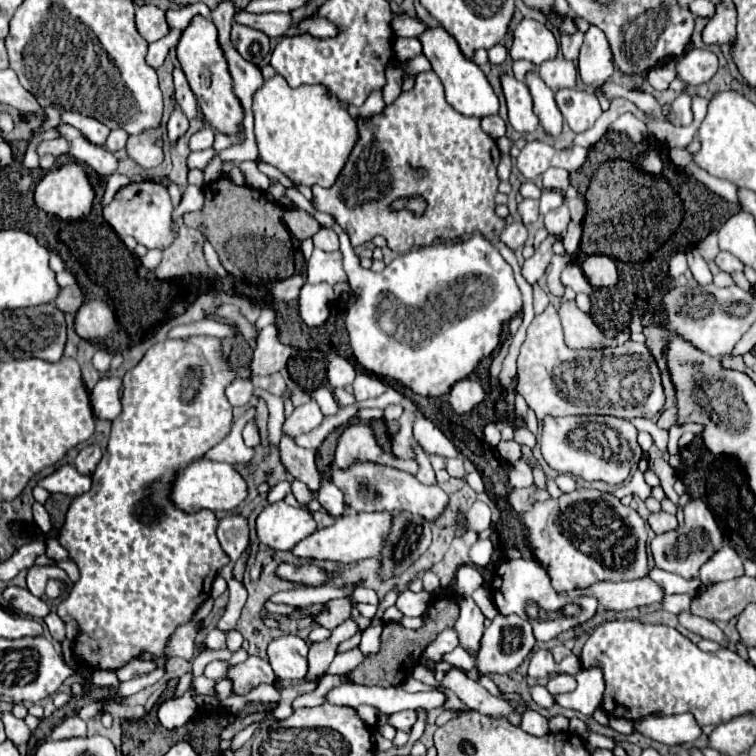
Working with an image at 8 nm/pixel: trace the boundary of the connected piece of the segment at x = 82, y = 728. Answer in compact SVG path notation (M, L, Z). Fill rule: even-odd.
M78 715L66 717L60 725L52 729L52 739L72 739L72 737L84 737L86 735L86 721L82 721Z

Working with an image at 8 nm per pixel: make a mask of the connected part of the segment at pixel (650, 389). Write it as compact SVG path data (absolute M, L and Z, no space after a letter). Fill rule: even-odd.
M548 305L544 309L544 313L536 315L534 321L528 327L528 337L520 349L518 355L518 393L526 399L526 403L536 411L538 421L542 421L546 415L554 415L554 417L562 417L562 415L584 415L584 413L594 413L594 415L612 415L612 417L620 417L620 419L632 419L632 417L644 417L644 419L652 419L654 415L658 415L664 407L664 387L662 387L662 377L660 377L660 369L652 357L652 353L648 351L648 347L644 343L634 343L628 345L628 353L636 353L634 359L630 359L630 389L622 389L622 385L612 385L612 387L588 387L588 375L584 379L582 375L582 351L574 351L564 343L563 328L560 325L560 317L558 311Z

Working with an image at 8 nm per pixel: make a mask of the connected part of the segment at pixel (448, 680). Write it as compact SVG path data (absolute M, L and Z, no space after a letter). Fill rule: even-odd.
M460 669L448 671L446 677L442 679L442 687L454 691L468 709L474 709L474 711L478 711L482 715L496 717L496 719L504 717L504 719L508 719L516 727L522 721L522 715L510 703L490 695L480 683L468 679Z

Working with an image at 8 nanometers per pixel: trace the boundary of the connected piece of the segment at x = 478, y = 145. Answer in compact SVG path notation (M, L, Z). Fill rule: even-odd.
M434 71L420 73L414 79L414 87L410 91L400 93L400 97L386 105L380 115L358 117L358 141L340 173L336 183L328 189L314 185L314 207L318 211L330 213L336 217L340 227L348 233L352 247L372 241L376 235L386 237L388 247L396 253L408 253L414 247L432 245L436 239L458 239L462 235L470 235L480 231L486 239L490 239L504 259L516 269L514 253L500 243L500 229L506 225L504 219L496 215L494 195L498 193L500 179L496 175L496 167L500 163L500 151L496 141L480 129L478 117L464 117L456 113L448 101L444 99L444 89L440 77ZM402 197L422 197L426 201L426 211L422 215L414 215L408 209L390 211L390 203Z

